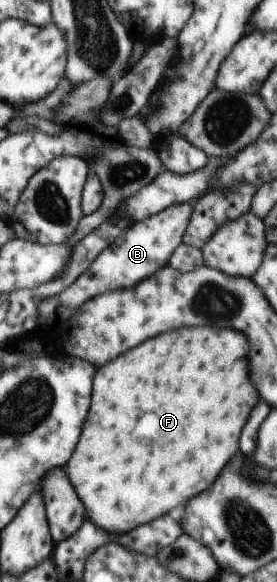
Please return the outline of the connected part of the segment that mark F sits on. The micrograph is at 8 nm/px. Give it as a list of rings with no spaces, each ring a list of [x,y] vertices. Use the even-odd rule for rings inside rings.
[[[182,327],[148,339],[118,363],[98,369],[92,421],[86,423],[86,435],[94,437],[82,435],[68,467],[88,519],[108,533],[126,533],[208,490],[232,453],[239,452],[240,431],[256,403],[258,391],[248,379],[248,341],[230,329]]]

